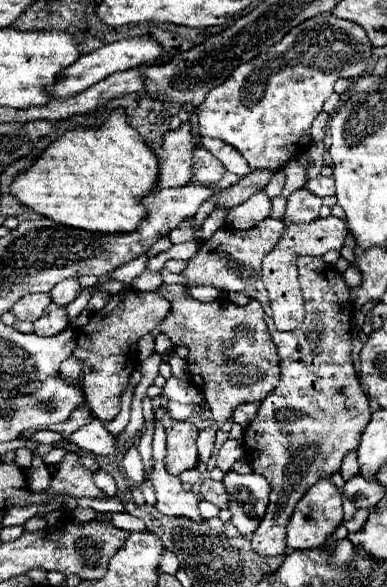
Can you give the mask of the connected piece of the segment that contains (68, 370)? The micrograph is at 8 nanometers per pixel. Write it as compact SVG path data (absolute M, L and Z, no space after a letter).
M67 358L63 364L61 364L61 378L65 382L79 382L79 376L81 376L81 364L77 364L77 360L73 358Z

